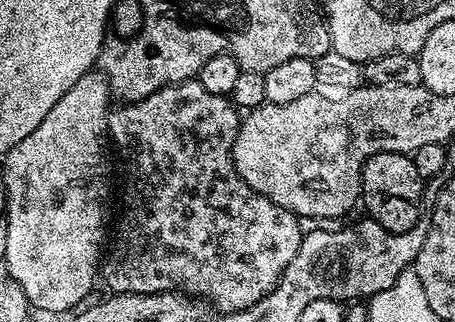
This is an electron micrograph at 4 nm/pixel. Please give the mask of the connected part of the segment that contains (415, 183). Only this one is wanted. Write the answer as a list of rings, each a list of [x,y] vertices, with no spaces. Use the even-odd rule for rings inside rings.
[[[405,152],[373,154],[363,163],[361,204],[367,207],[366,215],[376,220],[386,232],[409,230],[421,218],[419,207],[425,201],[425,182],[417,174],[414,159]]]

